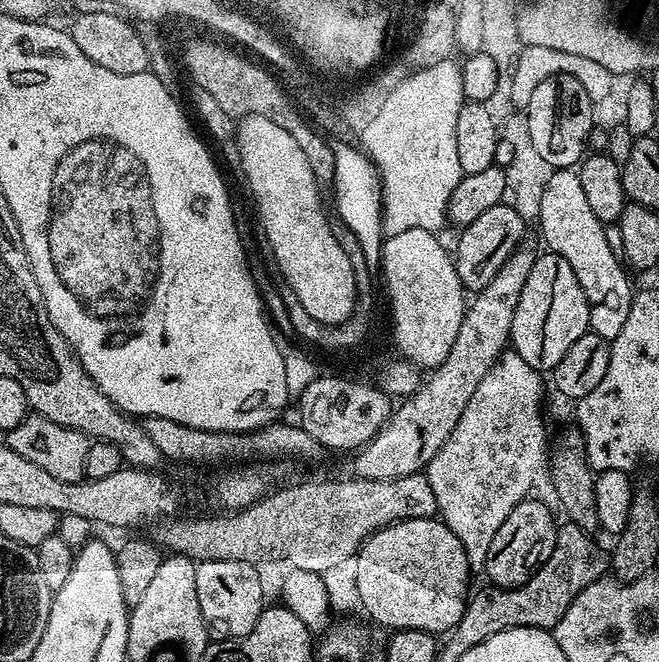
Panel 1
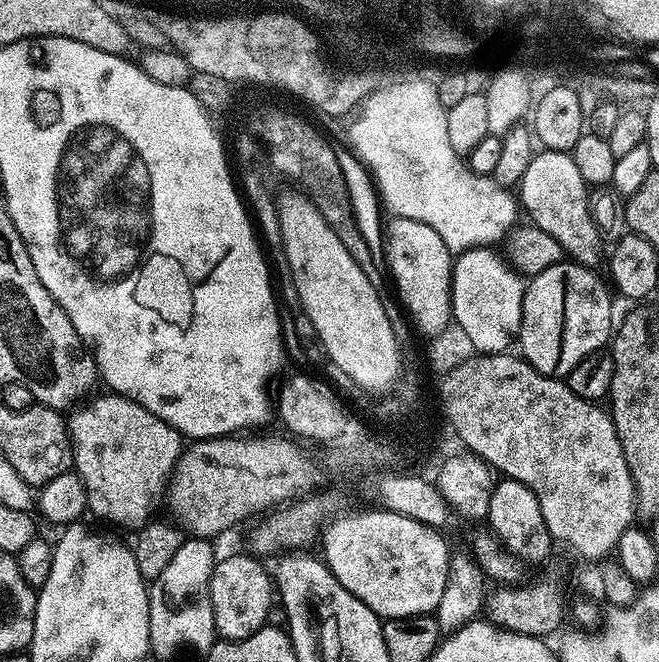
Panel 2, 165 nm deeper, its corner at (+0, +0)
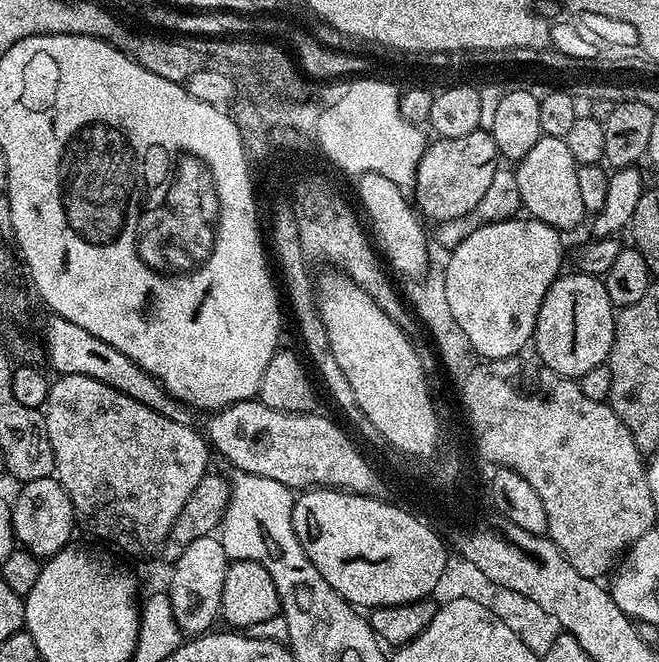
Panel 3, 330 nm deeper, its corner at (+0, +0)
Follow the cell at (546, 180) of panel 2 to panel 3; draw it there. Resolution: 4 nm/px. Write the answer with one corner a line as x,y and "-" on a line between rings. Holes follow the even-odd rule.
541,135
534,150
523,156
514,168
514,179
518,182
518,194
523,211
531,219
541,220
557,230
578,227
584,220
586,209
579,189
578,174
578,165
570,154
567,139

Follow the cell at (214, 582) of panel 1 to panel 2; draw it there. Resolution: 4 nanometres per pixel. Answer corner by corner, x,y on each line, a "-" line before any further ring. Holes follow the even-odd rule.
255,555
228,556
217,559
212,577
210,578
210,598
214,610
214,622
217,633
225,640
245,640
250,638
259,628
268,624
268,615
274,605
274,580
270,572
263,568
261,561

